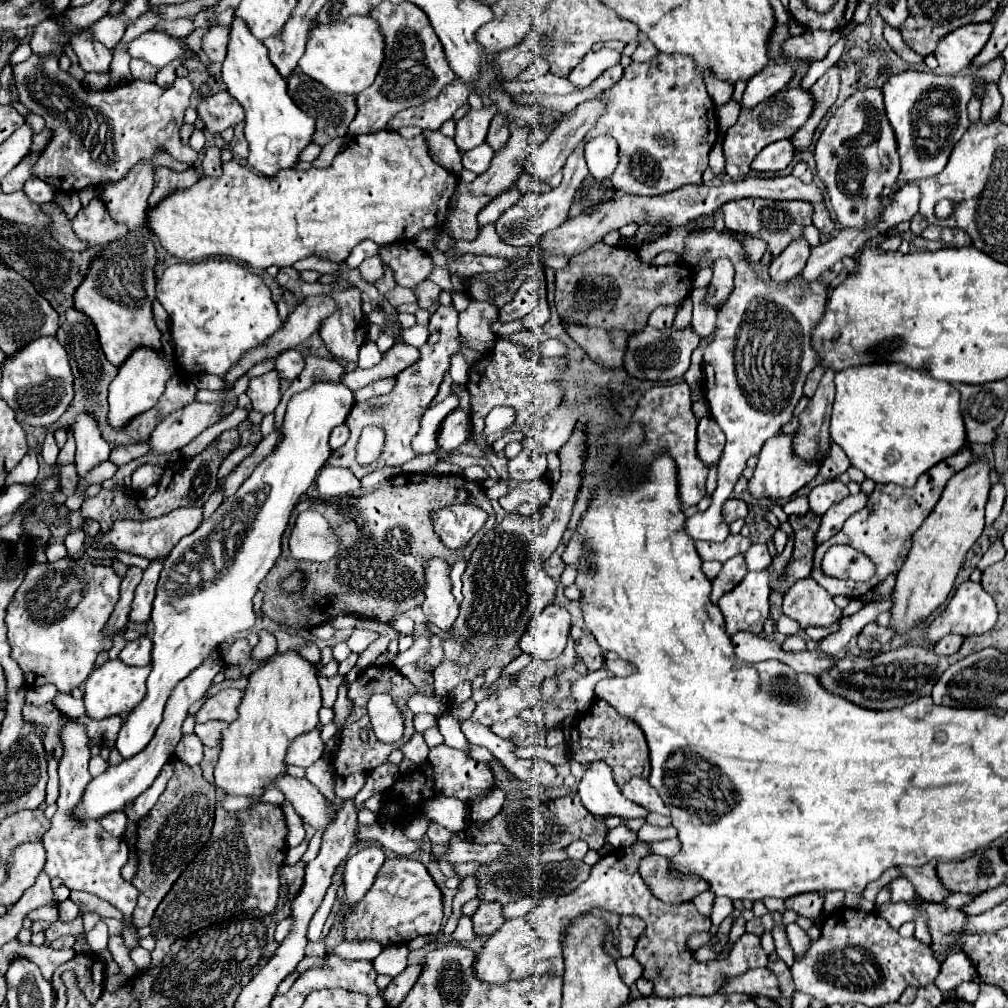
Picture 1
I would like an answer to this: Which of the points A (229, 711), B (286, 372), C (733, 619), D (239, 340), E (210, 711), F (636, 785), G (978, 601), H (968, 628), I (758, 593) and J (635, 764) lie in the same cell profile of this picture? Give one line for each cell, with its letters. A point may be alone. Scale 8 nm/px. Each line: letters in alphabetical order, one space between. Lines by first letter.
A E
B
C I
D
F
G H
J

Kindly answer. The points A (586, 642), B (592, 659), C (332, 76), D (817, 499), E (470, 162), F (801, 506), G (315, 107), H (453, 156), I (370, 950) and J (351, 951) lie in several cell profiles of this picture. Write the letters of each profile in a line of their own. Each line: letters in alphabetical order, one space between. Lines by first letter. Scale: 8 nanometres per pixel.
A B
C
D
E
F
G
H
I J

